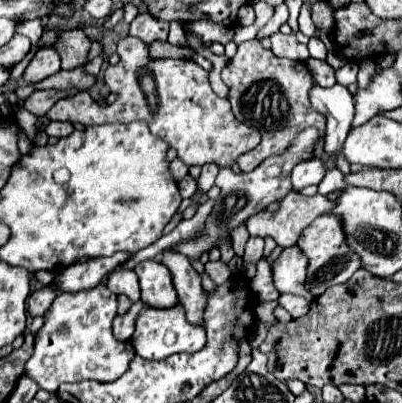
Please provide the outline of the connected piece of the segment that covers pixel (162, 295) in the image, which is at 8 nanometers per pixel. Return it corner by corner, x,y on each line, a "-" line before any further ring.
156,259
142,261
134,267
138,279
140,279
140,289
142,289
142,301
144,305
158,305
158,307
168,307
178,301
176,291
172,287
172,277
170,271

